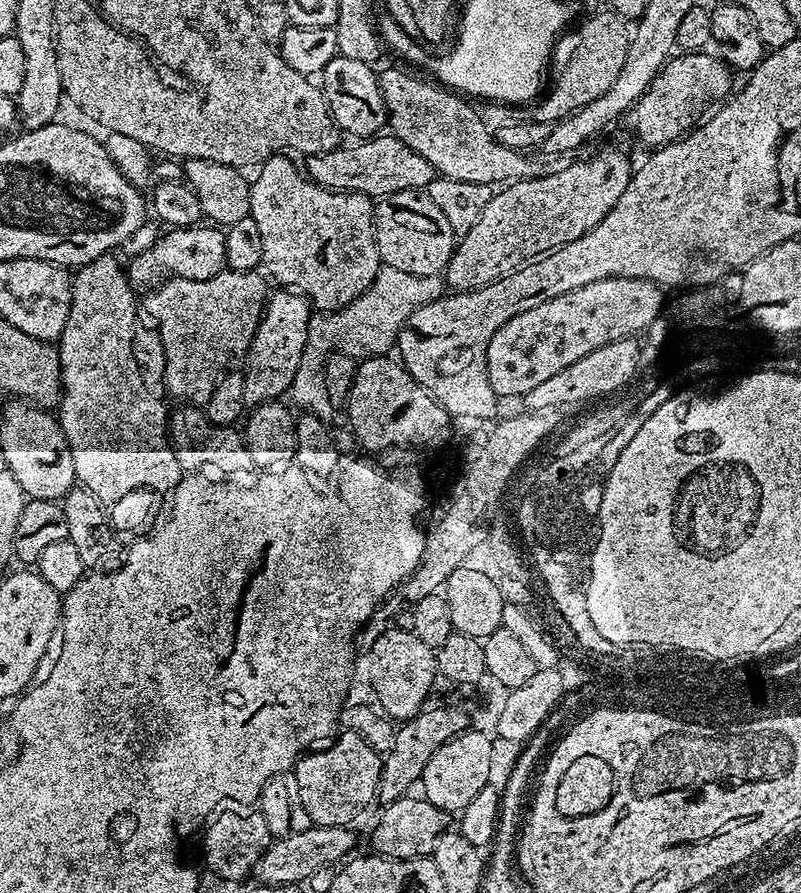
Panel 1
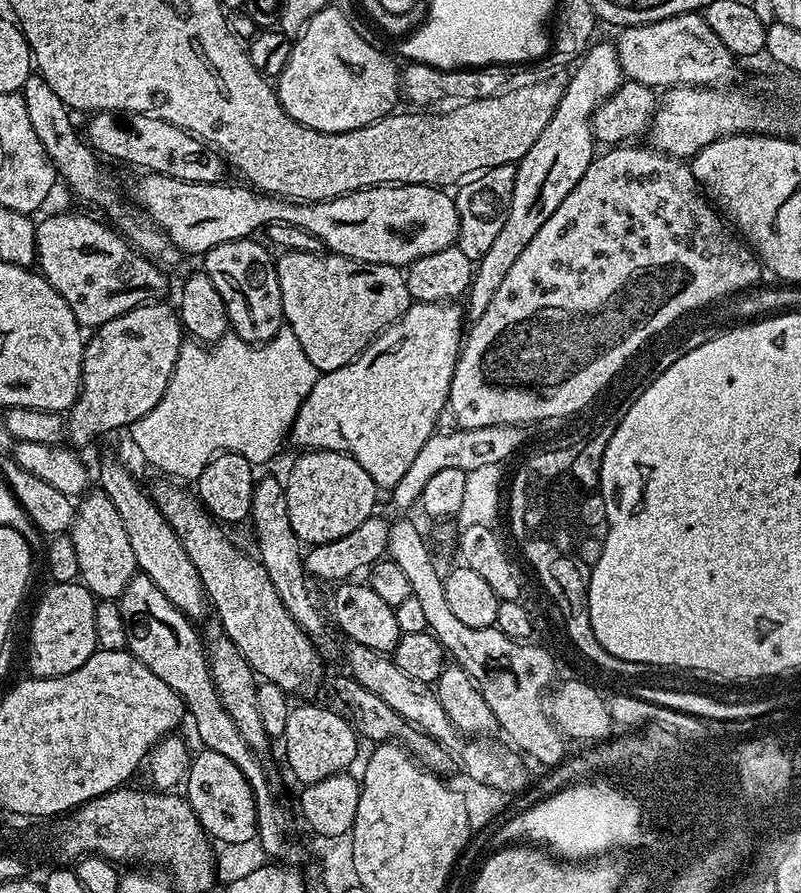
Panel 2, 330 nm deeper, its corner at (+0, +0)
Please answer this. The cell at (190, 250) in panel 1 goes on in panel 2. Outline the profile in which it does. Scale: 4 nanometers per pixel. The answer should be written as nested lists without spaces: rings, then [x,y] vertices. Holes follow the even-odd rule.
[[[60,212],[37,223],[36,264],[40,275],[46,277],[62,298],[66,298],[66,306],[74,310],[74,318],[84,330],[95,330],[140,304],[159,301],[168,288],[165,269],[137,251],[115,227],[107,228],[88,216],[75,216],[72,212]]]

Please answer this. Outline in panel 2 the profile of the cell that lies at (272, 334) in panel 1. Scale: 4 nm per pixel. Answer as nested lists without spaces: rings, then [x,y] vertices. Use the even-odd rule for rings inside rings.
[[[268,476],[255,481],[250,523],[256,531],[256,548],[260,565],[270,574],[270,582],[274,582],[274,590],[278,590],[278,598],[282,598],[282,606],[290,610],[290,618],[302,626],[302,630],[313,638],[319,638],[324,632],[324,616],[318,605],[312,601],[308,593],[309,577],[304,571],[302,545],[290,526],[290,514],[286,506],[284,484]]]

